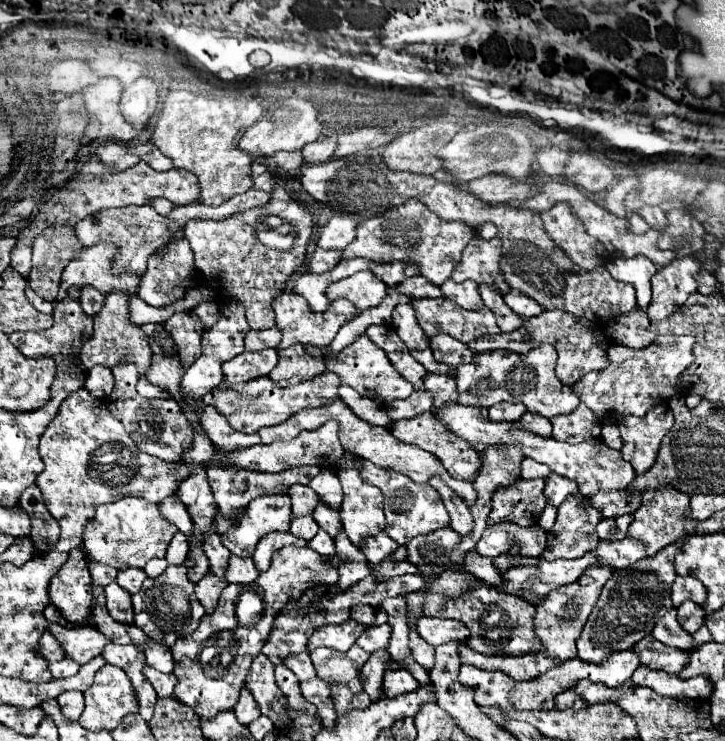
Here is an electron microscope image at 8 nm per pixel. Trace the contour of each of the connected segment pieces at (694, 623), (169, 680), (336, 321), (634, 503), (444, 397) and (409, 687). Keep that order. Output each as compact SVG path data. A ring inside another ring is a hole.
M685 601L681 607L677 607L677 619L679 619L681 627L685 627L685 631L695 633L703 625L705 613L697 603Z
M147 665L145 667L145 677L151 681L151 685L153 685L153 689L157 691L159 697L165 697L165 699L173 697L173 687L177 683L177 677L173 673L167 675L167 673L161 673L161 671Z
M291 291L281 293L281 295L273 301L273 311L275 311L275 315L277 315L277 327L279 327L279 331L283 333L283 341L281 341L279 349L287 349L287 347L291 347L291 345L295 345L295 343L309 343L309 345L325 347L325 345L329 345L329 343L335 339L337 331L339 331L347 321L351 321L353 317L359 315L359 309L357 309L353 303L349 303L347 299L331 301L331 305L329 305L325 311L315 313L315 311L311 311L309 303L307 303L301 295L295 295L295 293L291 293Z
M599 491L591 497L593 507L597 507L603 517L619 517L625 513L635 513L641 507L641 493L635 491L633 495L627 491Z
M427 375L425 389L433 395L433 409L441 409L445 405L457 403L457 385L449 375Z
M399 669L399 671L387 671L385 679L383 679L383 689L385 689L385 697L397 697L397 695L405 695L411 693L419 687L419 681L407 671L407 669Z

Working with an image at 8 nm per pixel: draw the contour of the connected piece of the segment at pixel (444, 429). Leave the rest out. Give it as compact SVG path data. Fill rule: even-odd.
M425 411L421 415L415 415L413 419L401 419L401 421L393 423L391 433L403 443L411 443L411 445L417 445L417 447L433 453L443 463L443 467L449 471L449 475L453 475L453 479L473 483L481 471L481 463L483 463L481 455L465 439L459 439L447 425L443 425L435 417L433 411Z

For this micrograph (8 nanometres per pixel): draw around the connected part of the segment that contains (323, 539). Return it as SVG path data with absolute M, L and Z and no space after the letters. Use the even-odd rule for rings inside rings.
M319 531L307 545L309 545L313 551L317 551L319 555L325 555L325 557L335 555L335 543L333 543L333 539L331 539L329 535L325 535L325 531Z

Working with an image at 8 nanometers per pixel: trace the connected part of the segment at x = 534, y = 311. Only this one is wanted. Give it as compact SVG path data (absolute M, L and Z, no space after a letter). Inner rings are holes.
M511 289L509 293L505 293L503 299L521 317L537 317L537 315L543 313L543 309L541 309L539 303L535 303L531 297L527 297L525 293L521 293L517 289Z

